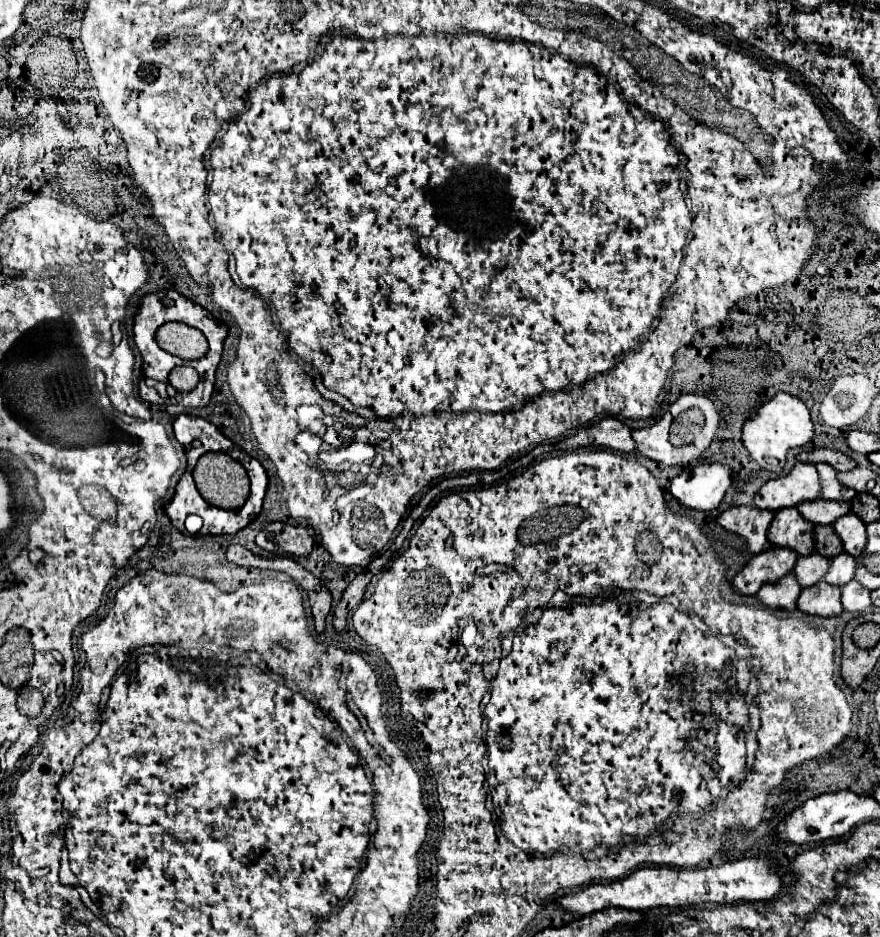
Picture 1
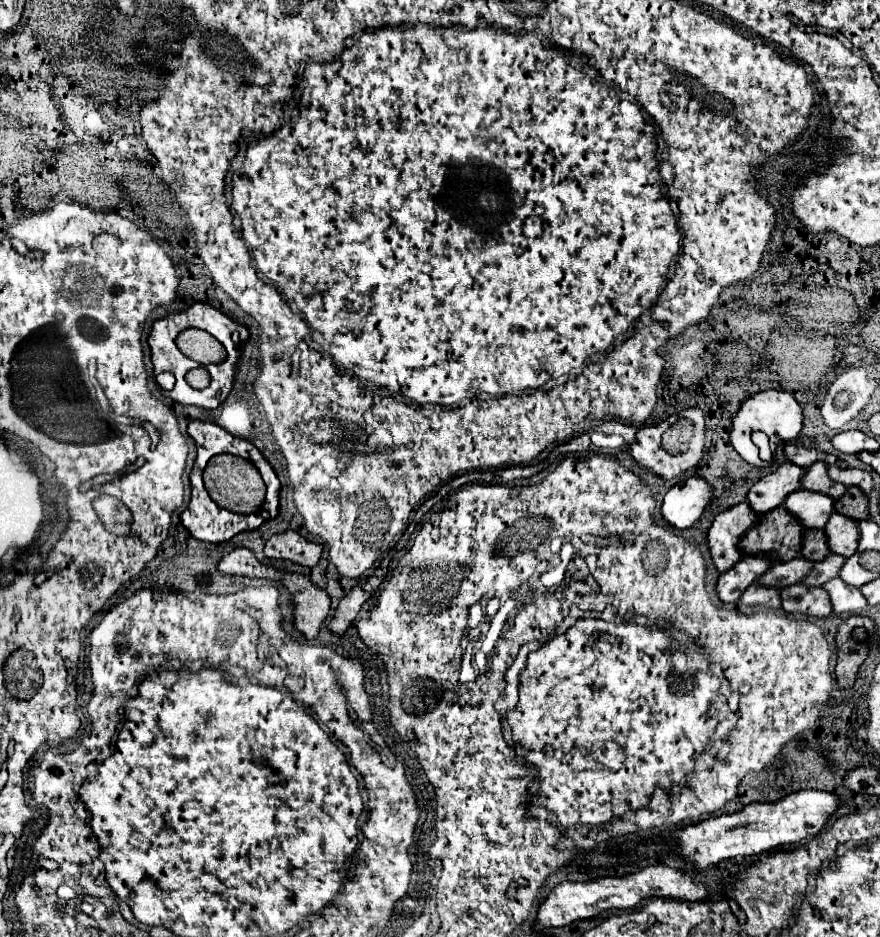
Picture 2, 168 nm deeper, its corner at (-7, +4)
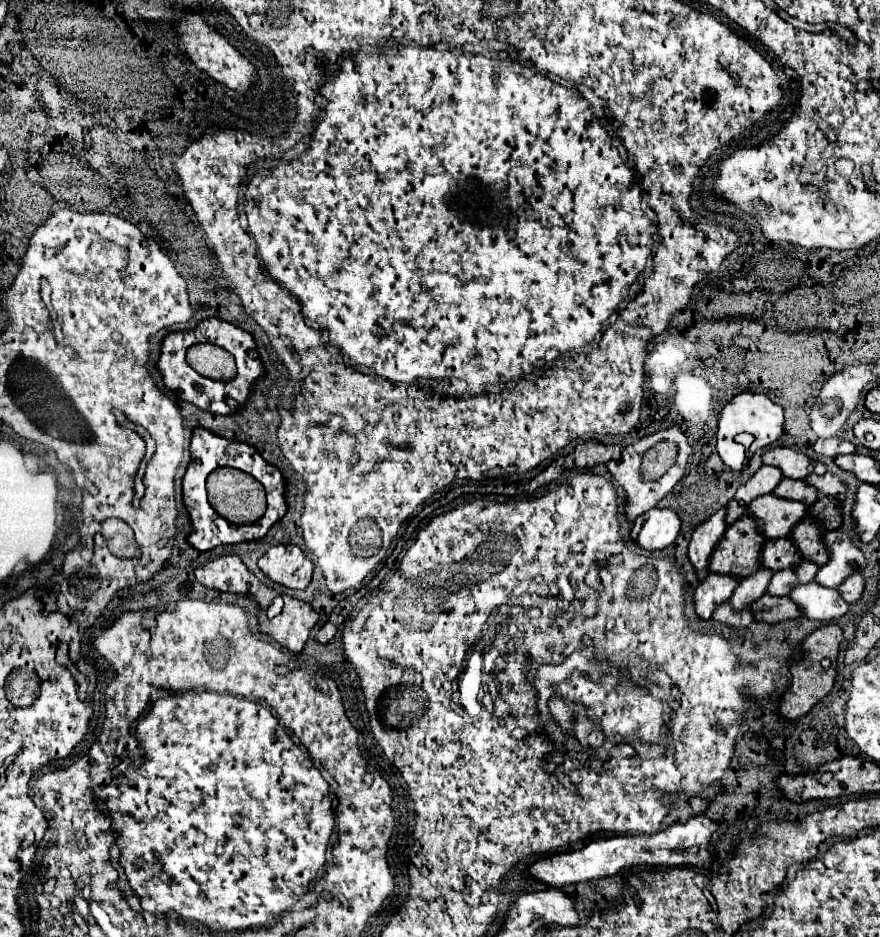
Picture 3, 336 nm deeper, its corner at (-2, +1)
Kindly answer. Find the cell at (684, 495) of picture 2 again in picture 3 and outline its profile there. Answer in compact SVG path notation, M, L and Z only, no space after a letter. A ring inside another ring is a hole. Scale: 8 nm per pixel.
M652 509L634 521L630 539L644 551L662 551L680 533L680 519L670 509Z

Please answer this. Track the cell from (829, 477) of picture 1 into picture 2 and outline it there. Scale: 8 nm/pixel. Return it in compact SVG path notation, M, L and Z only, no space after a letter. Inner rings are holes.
M819 460L819 464L813 464L807 468L807 474L803 476L803 488L813 490L813 492L827 492L831 498L843 496L843 490L847 490L843 484L835 484L827 476L827 464Z

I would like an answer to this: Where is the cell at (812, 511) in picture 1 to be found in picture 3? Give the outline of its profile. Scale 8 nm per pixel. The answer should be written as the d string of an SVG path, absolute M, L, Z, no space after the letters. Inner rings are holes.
M760 495L750 503L748 515L754 515L758 523L762 523L762 531L766 539L788 537L792 527L806 517L806 505L798 501L780 499L776 495Z

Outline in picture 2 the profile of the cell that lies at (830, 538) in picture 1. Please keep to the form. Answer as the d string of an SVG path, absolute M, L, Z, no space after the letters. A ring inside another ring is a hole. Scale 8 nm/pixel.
M809 528L803 534L803 550L801 556L811 560L811 562L819 562L825 556L829 556L831 550L827 548L827 536L821 528Z

